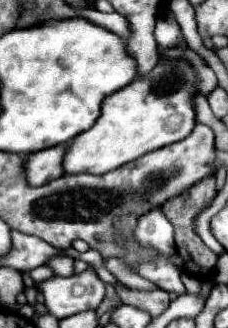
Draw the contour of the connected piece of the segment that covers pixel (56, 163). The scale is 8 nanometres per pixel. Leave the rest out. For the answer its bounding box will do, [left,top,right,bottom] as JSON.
[25,146,65,186]

